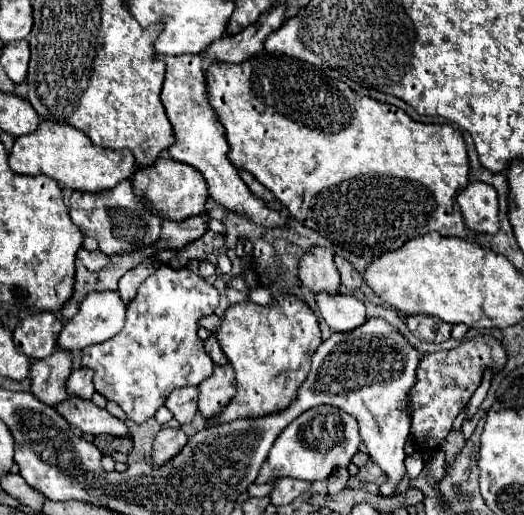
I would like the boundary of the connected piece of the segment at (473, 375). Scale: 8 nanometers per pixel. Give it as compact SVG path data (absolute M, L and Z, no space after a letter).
M480 335L470 341L464 341L460 347L452 351L440 351L424 355L418 367L418 381L410 391L412 399L412 435L418 447L434 449L452 429L456 415L470 401L476 387L482 381L482 373L486 367L492 371L500 371L506 363L506 351L502 343L492 335Z

